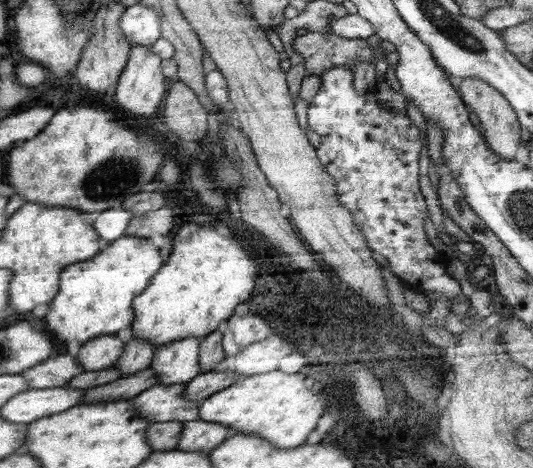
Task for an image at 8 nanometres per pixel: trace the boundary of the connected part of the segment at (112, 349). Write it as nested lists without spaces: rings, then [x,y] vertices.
[[[117,335],[98,336],[81,345],[77,360],[85,372],[114,367],[124,353],[124,344]]]

